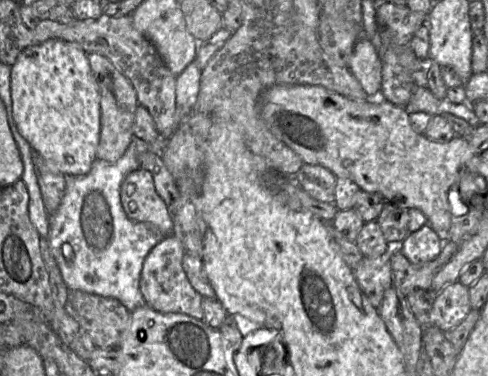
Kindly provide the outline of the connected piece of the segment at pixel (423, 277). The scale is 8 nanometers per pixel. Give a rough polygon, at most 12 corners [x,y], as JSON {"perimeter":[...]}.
{"perimeter":[[443,242],[440,254],[416,267],[398,246],[389,260],[393,285],[406,297],[429,291],[435,274],[459,246]]}

